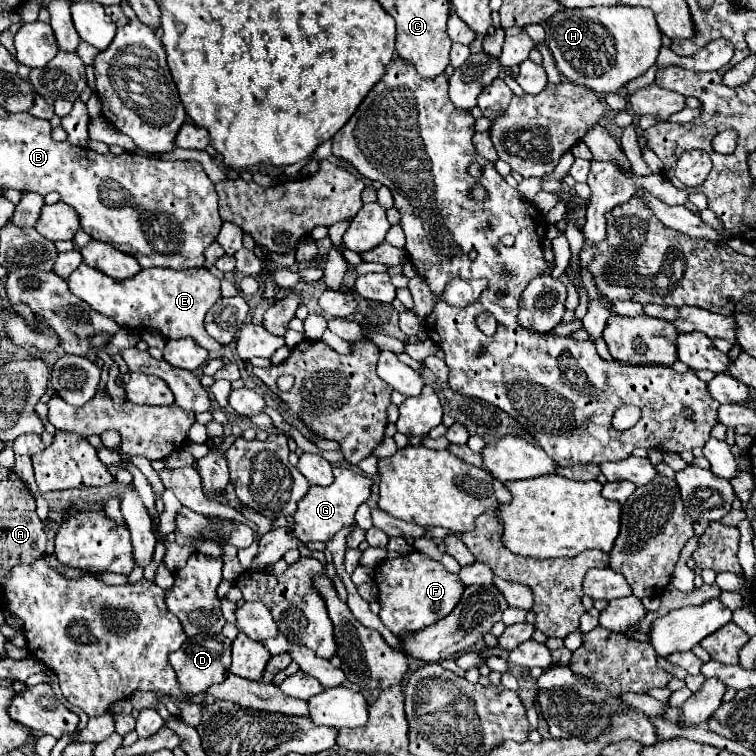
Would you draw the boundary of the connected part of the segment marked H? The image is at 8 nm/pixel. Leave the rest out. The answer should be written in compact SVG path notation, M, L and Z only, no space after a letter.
M612 5L612 7L588 7L588 9L560 9L546 23L546 45L556 59L556 67L562 75L566 75L572 83L584 85L600 95L618 93L626 83L640 77L646 69L656 63L660 43L660 29L652 11L646 7L628 7L628 5Z

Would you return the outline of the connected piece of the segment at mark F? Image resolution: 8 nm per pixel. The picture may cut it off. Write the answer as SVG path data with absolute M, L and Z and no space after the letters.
M420 551L386 559L376 567L374 581L380 589L380 619L394 635L400 635L404 629L420 631L446 617L456 607L466 587L458 575L448 573L440 561L434 561Z

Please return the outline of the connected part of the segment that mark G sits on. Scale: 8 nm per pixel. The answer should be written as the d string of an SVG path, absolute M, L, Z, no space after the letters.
M336 465L334 467L334 483L330 487L310 487L306 497L298 503L298 511L294 513L294 535L302 543L316 543L322 541L326 543L332 539L342 527L350 527L354 523L354 511L360 503L364 503L370 497L370 487L372 479L346 467L346 465Z

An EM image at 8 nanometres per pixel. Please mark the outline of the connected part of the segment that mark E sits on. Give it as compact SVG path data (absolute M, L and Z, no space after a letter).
M82 263L68 277L68 285L76 297L86 301L94 311L114 319L120 327L154 329L166 339L190 337L206 351L224 355L224 347L204 331L204 315L220 299L220 279L204 267L188 271L152 267L142 269L138 275L124 281L114 281L112 277Z

